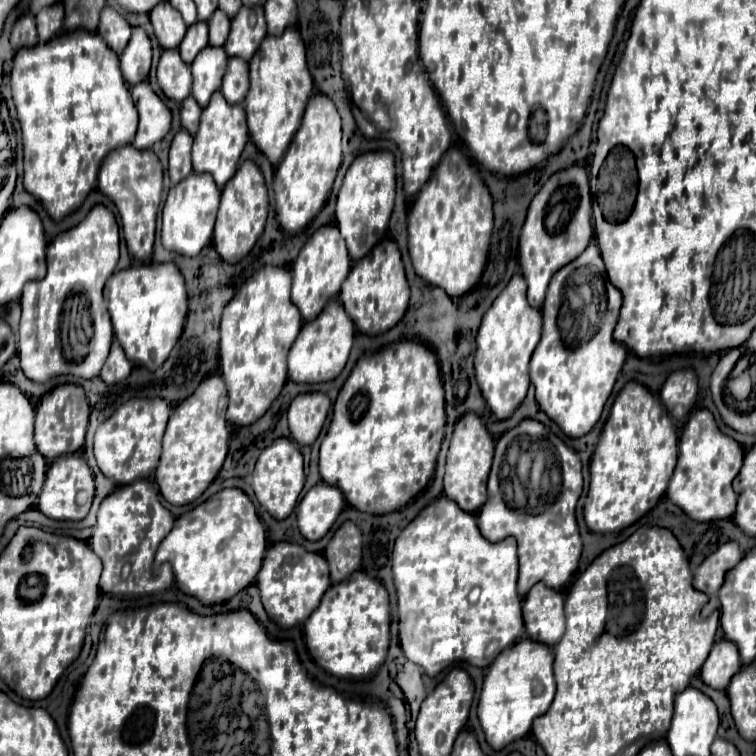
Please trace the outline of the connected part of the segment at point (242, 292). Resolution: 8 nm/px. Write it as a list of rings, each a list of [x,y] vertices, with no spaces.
[[[264,266],[258,272],[254,272],[242,288],[236,292],[236,296],[226,304],[222,326],[220,326],[219,359],[222,378],[228,386],[228,422],[236,426],[248,426],[254,420],[258,420],[272,404],[272,400],[280,394],[284,382],[288,380],[286,370],[286,354],[292,346],[292,340],[296,340],[300,328],[302,328],[302,316],[300,310],[292,304],[290,288],[292,276],[288,268],[282,266]]]

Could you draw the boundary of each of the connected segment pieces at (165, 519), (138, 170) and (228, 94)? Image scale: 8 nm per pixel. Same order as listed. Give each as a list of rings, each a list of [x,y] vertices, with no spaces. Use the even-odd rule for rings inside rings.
[[[136,480],[132,484],[116,486],[112,494],[108,494],[98,510],[98,524],[92,530],[88,540],[90,548],[100,556],[104,570],[100,578],[100,588],[106,594],[126,596],[126,594],[154,594],[170,588],[174,576],[172,566],[168,562],[156,566],[154,554],[160,540],[172,530],[174,516],[168,508],[162,506],[156,486],[150,480]],[[124,564],[130,564],[128,578],[122,576]]]
[[[132,144],[112,150],[98,174],[98,190],[106,194],[118,208],[126,246],[136,262],[148,262],[152,256],[154,232],[156,232],[156,212],[162,198],[162,164],[152,150],[138,150]]]
[[[232,56],[226,64],[226,74],[222,78],[222,94],[230,104],[240,104],[248,92],[248,62]]]

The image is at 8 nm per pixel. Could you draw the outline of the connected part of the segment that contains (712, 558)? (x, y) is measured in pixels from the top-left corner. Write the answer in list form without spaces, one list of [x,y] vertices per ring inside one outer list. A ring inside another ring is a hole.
[[[724,542],[716,552],[712,552],[696,570],[694,570],[694,588],[712,596],[720,590],[726,570],[734,568],[742,560],[738,542]]]

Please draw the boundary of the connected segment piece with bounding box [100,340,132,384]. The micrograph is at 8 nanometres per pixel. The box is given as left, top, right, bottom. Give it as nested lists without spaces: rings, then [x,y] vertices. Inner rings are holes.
[[[118,340],[112,342],[112,348],[110,348],[110,356],[100,372],[100,378],[106,382],[106,384],[116,384],[120,380],[124,380],[132,370],[132,362],[126,358],[122,346]]]

